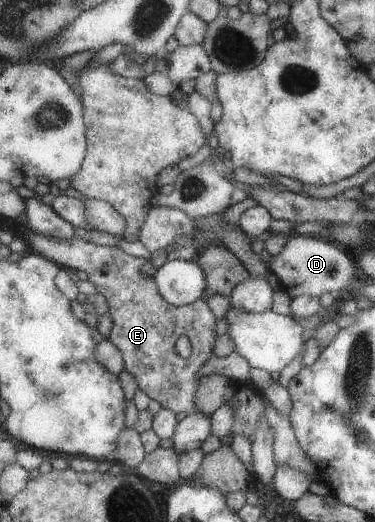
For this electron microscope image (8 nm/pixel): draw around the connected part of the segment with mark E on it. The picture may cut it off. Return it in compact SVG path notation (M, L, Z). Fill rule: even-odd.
M26 222L17 223L16 234L23 236L30 250L57 261L63 268L84 270L90 275L98 292L108 298L110 311L115 317L115 328L109 339L122 350L126 371L139 381L140 390L160 402L162 408L175 413L195 413L197 410L197 389L201 378L197 373L211 357L217 339L219 317L212 311L205 299L187 306L173 305L165 299L157 285L156 277L143 271L148 260L136 257L113 246L92 243L81 237L57 239L33 231ZM185 335L192 344L192 355L183 359L177 351L177 340Z

